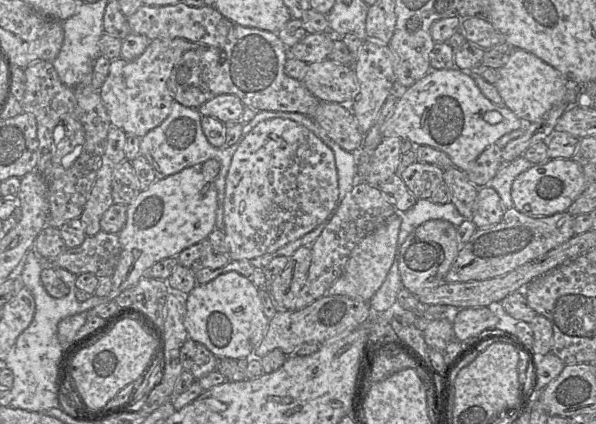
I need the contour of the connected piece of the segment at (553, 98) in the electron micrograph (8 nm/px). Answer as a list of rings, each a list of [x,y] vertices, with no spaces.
[[[514,49],[506,64],[498,69],[499,79],[494,86],[509,108],[519,119],[530,123],[538,121],[556,103],[559,103],[567,90],[567,81],[559,71],[522,49]]]

